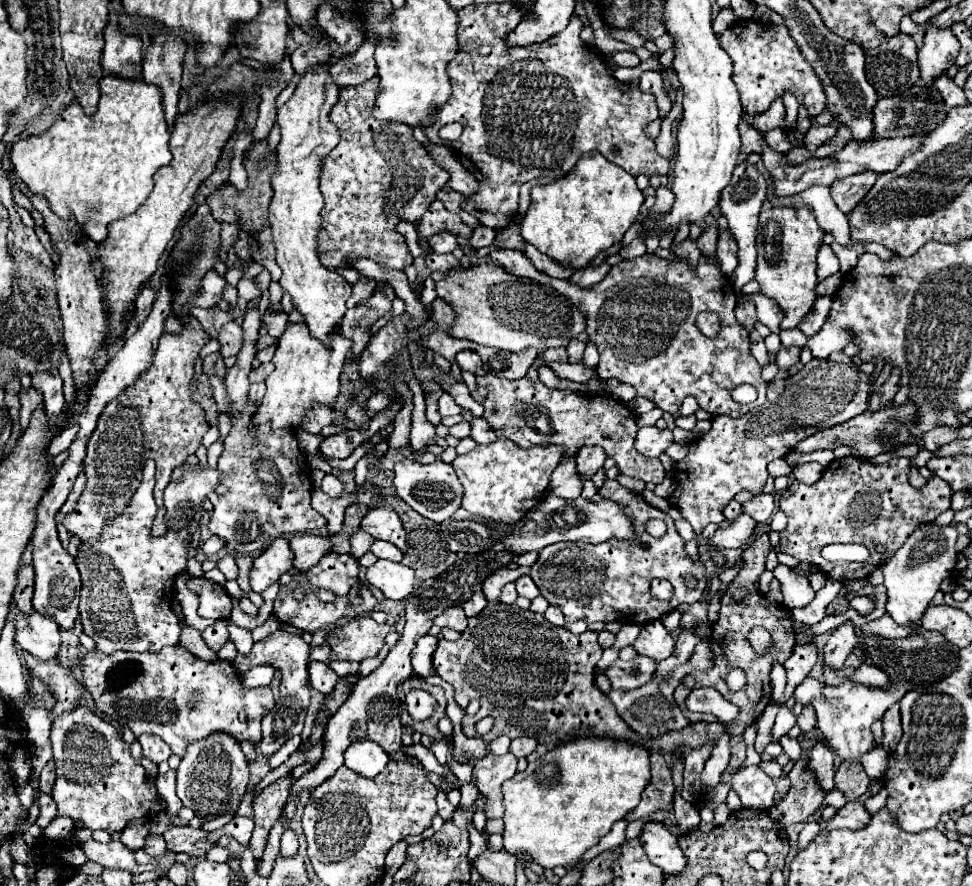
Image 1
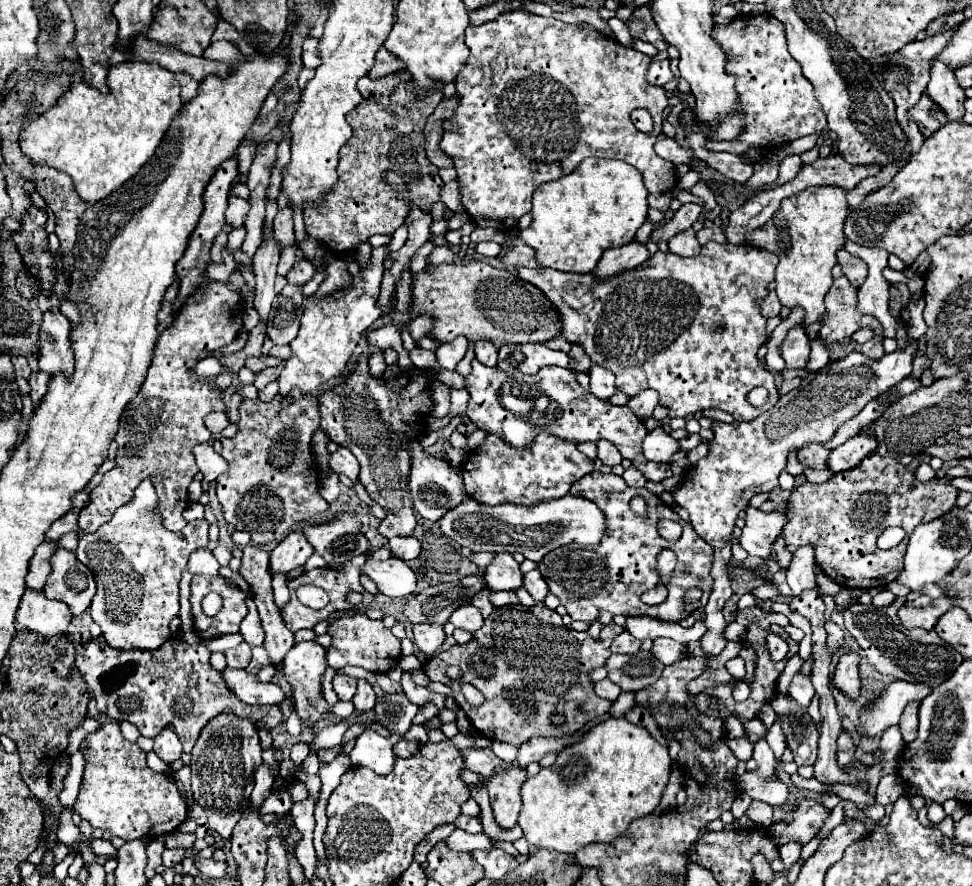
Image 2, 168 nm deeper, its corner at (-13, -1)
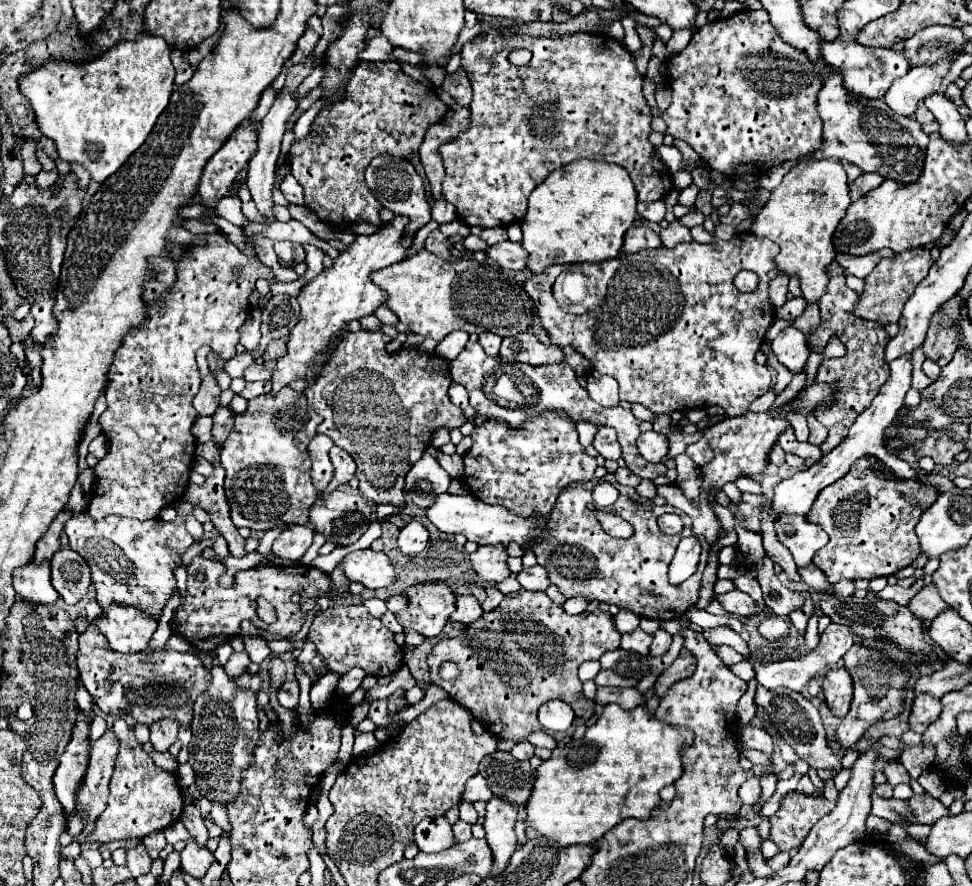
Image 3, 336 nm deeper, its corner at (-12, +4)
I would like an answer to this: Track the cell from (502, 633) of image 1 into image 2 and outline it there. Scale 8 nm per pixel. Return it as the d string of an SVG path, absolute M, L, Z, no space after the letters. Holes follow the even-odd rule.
M519 603L495 607L469 643L453 645L449 651L433 655L425 663L425 673L431 681L451 685L457 705L483 737L519 747L535 735L561 737L575 733L589 721L607 715L613 703L593 691L595 683L589 679L589 671L605 665L611 655L611 641L621 631L623 627L611 623L601 629L599 639L593 639L567 627L561 615L543 603L533 607ZM449 667L459 667L463 671L461 679L451 679L447 675ZM463 683L471 683L483 691L485 703L481 707L471 707L465 701L461 693ZM551 715L563 715L565 721L555 725L551 723Z

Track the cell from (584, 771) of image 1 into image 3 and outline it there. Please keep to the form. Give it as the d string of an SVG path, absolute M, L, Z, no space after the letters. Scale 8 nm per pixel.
M608 704L602 714L598 716L598 720L588 726L584 738L570 746L570 748L554 748L552 750L552 756L548 760L544 760L538 768L538 774L536 774L536 784L534 784L534 790L532 790L532 796L530 796L530 802L526 806L526 824L532 826L540 836L544 838L550 838L554 842L558 842L560 846L572 846L572 844L594 844L596 840L600 840L600 836L604 836L608 830L612 830L616 824L620 824L622 820L626 818L638 818L638 820L648 820L650 812L654 810L654 806L660 802L660 796L658 792L672 784L674 780L678 780L678 776L682 776L682 750L692 744L692 730L690 728L676 728L676 726L670 726L670 724L664 724L662 720L658 720L656 716L652 716L646 706L636 706L634 710L624 710L620 708L618 704Z

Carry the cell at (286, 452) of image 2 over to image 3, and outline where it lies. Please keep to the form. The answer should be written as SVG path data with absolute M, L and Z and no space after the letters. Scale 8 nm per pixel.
M282 388L276 396L258 396L248 402L242 416L234 418L234 428L228 434L222 450L222 468L226 470L226 496L232 510L232 522L236 528L248 526L254 532L266 532L284 524L308 524L308 508L314 504L318 492L310 480L312 460L306 452L310 440L316 436L316 428L322 418L308 406L302 392Z

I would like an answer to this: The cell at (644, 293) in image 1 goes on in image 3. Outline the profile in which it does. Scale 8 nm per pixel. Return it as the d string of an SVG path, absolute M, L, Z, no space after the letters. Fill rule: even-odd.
M744 232L728 242L714 238L708 244L690 242L676 248L660 246L652 252L620 254L596 264L550 266L546 272L532 276L524 284L524 290L532 296L542 328L548 332L552 344L572 346L590 360L596 372L612 376L620 386L620 400L638 402L656 414L722 406L728 416L740 416L772 384L770 370L758 366L754 354L760 350L774 322L766 274L776 268L776 254L776 242ZM740 270L758 274L760 284L756 292L742 294L734 286L734 276Z

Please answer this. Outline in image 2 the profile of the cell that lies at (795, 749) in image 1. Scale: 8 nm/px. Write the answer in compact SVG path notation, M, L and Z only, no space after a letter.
M777 693L771 701L777 715L783 717L783 733L789 749L795 755L797 765L813 765L817 759L817 725L811 721L807 709L801 709L795 701Z

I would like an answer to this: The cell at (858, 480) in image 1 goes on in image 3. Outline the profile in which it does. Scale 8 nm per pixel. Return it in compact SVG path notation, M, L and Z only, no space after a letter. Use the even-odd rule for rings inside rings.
M872 458L856 460L846 476L820 492L812 504L812 510L808 512L808 520L820 524L822 530L830 536L830 542L818 550L812 560L814 566L828 576L830 584L836 584L844 578L872 580L878 576L892 576L898 570L910 566L920 554L920 542L914 526L922 512L938 498L938 492L932 486L920 484L916 478L880 478L870 468L870 462ZM910 496L916 496L920 506L910 506Z

